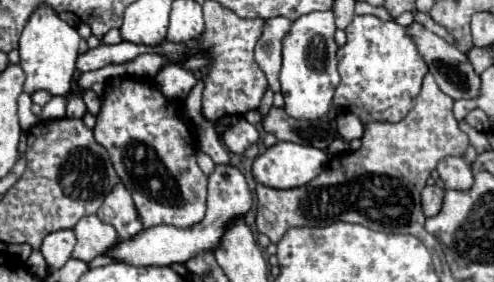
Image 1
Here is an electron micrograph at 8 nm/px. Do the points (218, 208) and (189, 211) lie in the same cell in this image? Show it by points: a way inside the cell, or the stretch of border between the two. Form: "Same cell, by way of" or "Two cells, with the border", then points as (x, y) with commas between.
Two cells, with the border (143, 229), (163, 224), (189, 229), (200, 224), (206, 216), (208, 175)

